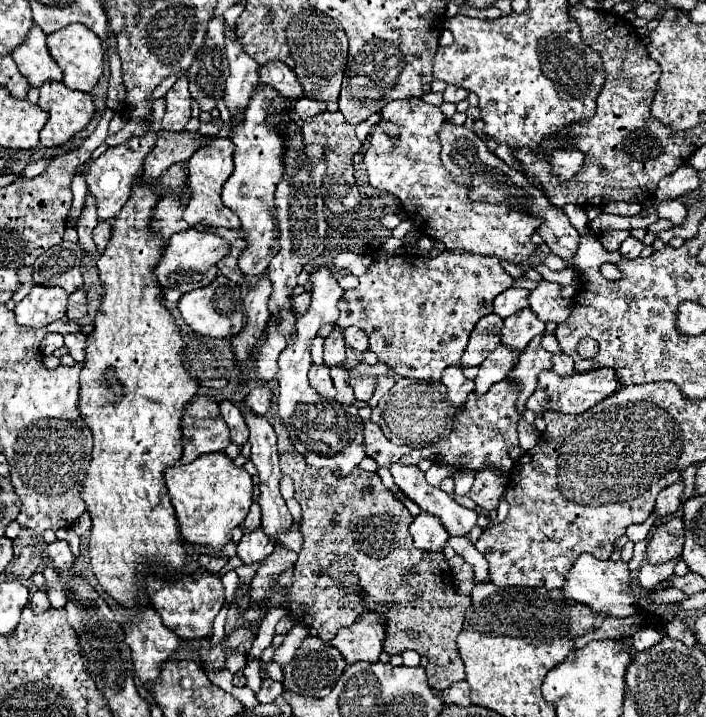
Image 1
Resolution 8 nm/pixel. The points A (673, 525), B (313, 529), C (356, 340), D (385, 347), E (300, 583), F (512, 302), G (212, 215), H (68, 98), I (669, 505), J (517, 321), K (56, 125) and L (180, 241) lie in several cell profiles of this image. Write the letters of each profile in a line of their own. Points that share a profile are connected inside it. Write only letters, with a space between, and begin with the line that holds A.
A
B E
C
D
F
G
H K
I
J
L

